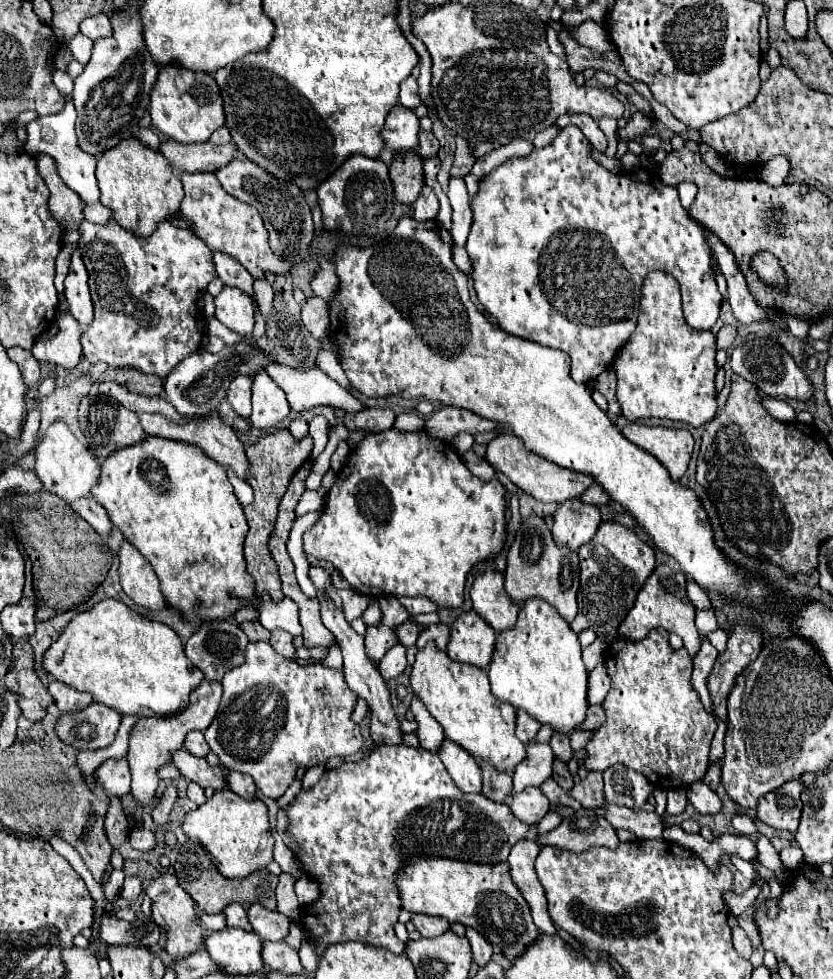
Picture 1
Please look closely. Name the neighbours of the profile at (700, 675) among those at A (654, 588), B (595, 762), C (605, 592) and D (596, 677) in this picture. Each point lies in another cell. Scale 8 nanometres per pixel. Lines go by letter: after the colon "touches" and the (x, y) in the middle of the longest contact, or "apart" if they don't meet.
A: touches (698, 650)
B: touches (695, 690)
C: apart
D: apart

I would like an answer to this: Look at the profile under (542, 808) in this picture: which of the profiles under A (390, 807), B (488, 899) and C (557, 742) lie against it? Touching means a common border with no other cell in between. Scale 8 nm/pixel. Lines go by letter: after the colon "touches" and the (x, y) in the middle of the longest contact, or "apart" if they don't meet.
A: touches (516, 816)
B: apart
C: apart

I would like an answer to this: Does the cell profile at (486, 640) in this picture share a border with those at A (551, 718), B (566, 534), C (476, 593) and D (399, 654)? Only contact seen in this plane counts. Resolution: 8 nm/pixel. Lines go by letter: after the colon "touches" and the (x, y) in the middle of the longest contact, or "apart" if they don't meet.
A: touches (493, 650)
B: apart
C: touches (485, 620)
D: apart

